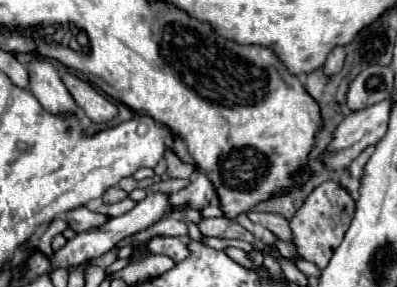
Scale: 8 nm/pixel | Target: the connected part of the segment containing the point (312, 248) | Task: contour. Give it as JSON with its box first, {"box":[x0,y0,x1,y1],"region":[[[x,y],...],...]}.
{"box":[291,181,355,269],"region":[[[327,181],[321,187],[317,187],[291,221],[293,231],[291,241],[297,249],[297,255],[305,261],[315,263],[319,269],[327,267],[335,247],[339,247],[339,243],[343,241],[343,235],[353,219],[353,213],[355,213],[353,197],[345,189],[339,189],[337,181]]]}

